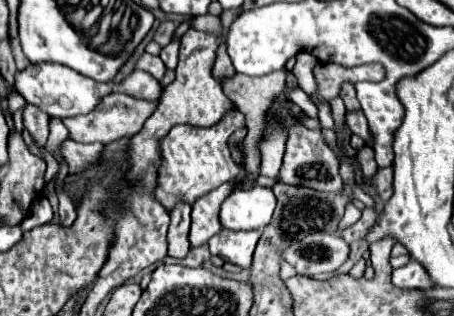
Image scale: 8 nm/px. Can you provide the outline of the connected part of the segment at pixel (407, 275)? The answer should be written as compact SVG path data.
M410 259L408 265L392 271L392 285L398 289L428 289L434 287L430 275L426 275L424 267Z

